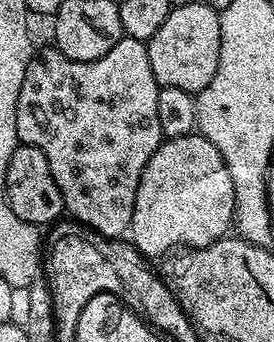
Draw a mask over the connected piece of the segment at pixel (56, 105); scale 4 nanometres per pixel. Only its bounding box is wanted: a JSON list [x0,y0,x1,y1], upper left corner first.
[16,35,164,239]

